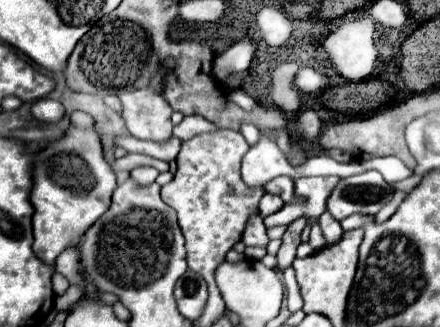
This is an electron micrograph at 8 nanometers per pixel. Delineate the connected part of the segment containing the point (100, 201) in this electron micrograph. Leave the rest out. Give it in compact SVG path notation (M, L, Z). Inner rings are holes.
M71 126L61 140L45 146L35 156L35 160L33 160L33 178L35 178L33 192L31 192L31 204L35 208L35 214L33 214L33 236L35 236L33 252L47 266L55 266L55 258L63 250L73 248L73 244L77 246L81 242L83 234L87 232L87 228L109 208L111 194L117 186L115 184L115 174L103 158L103 150L101 150L101 142L99 142L97 132Z

